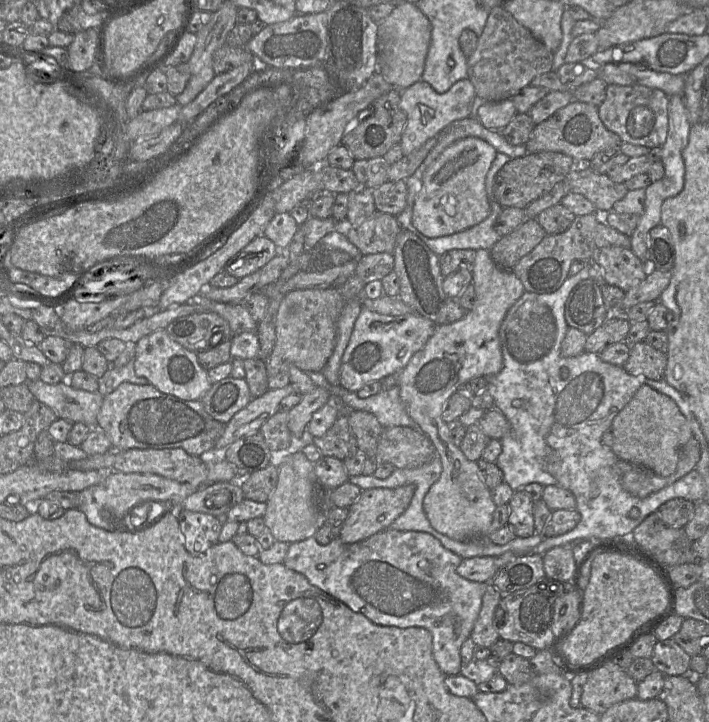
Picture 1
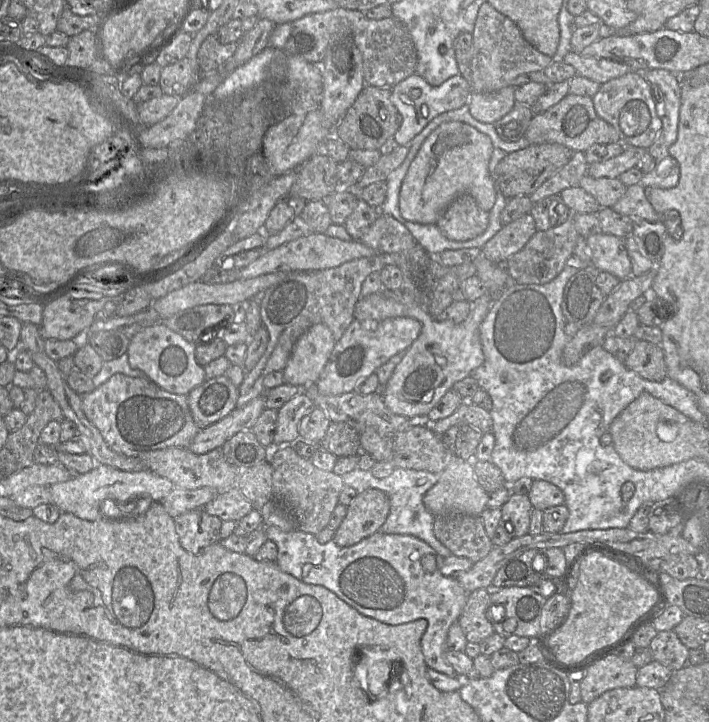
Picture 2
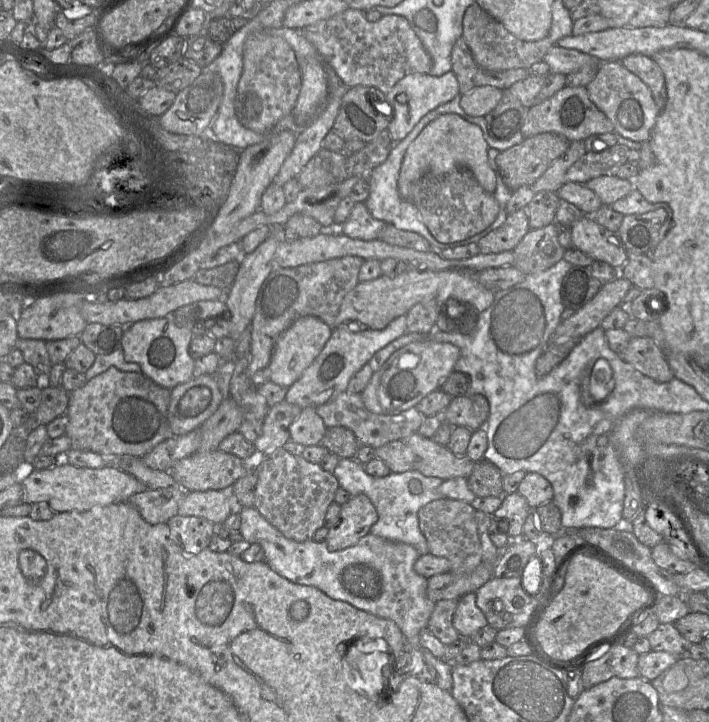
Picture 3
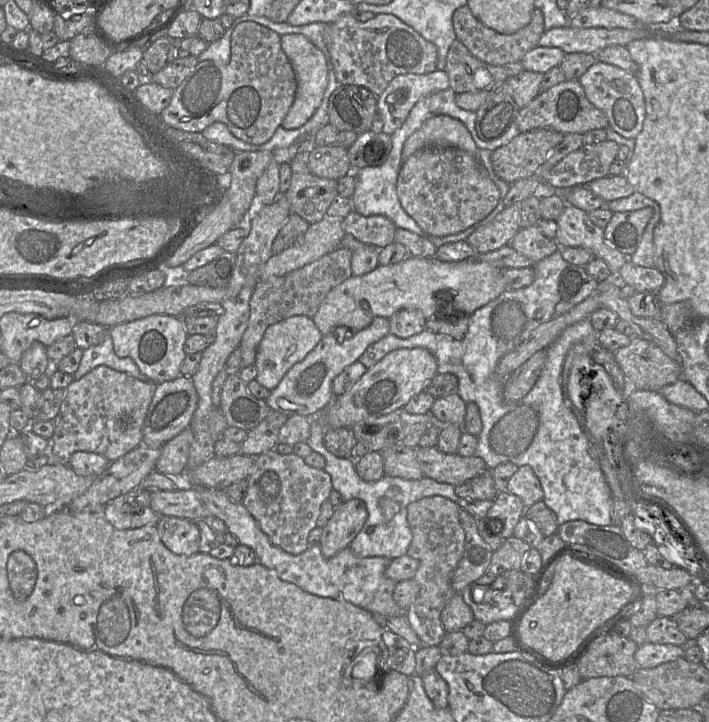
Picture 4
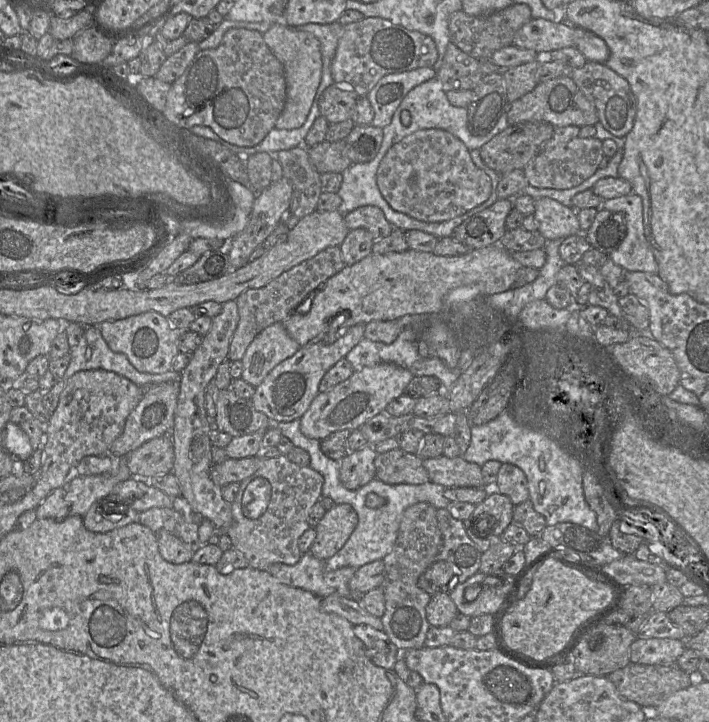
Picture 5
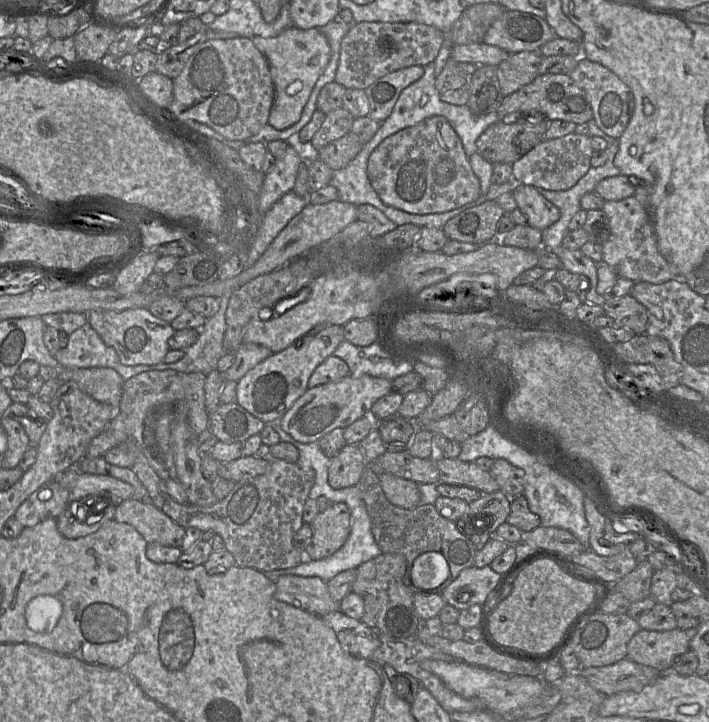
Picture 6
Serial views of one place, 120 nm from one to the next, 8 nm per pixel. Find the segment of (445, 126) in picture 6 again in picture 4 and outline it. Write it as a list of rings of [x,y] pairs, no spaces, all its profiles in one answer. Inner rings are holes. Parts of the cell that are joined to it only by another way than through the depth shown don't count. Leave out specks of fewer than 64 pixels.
[[[427,147],[402,163],[397,195],[403,209],[425,232],[443,237],[466,230],[491,214],[499,201],[499,188],[469,153],[455,147]]]

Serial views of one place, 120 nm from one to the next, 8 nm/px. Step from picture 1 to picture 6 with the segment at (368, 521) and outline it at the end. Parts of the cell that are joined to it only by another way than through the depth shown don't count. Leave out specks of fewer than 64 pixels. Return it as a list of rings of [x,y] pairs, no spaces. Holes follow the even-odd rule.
[[[343,502],[319,512],[311,522],[312,537],[303,551],[305,559],[320,560],[334,554],[346,542],[351,526],[351,511]]]

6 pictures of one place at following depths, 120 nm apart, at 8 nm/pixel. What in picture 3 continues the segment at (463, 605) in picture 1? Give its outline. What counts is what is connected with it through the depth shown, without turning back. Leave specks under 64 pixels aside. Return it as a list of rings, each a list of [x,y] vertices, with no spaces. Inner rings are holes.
[[[254,507],[242,508],[238,515],[241,519],[239,532],[243,540],[262,547],[265,555],[264,562],[274,572],[292,583],[315,587],[333,600],[343,601],[359,610],[393,621],[400,628],[412,648],[422,650],[428,672],[432,676],[432,683],[442,690],[451,691],[453,663],[436,658],[430,651],[420,647],[420,633],[422,630],[427,630],[427,624],[436,602],[428,598],[427,578],[414,570],[414,564],[420,554],[413,546],[368,534],[354,546],[337,552],[330,552],[325,541],[314,542],[311,539],[305,542],[295,542],[285,538]]]

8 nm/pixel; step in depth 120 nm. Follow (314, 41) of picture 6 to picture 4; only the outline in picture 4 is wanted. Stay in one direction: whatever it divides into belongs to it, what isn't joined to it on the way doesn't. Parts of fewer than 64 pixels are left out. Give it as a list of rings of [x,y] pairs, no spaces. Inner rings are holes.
[[[302,34],[282,35],[281,47],[291,62],[297,79],[296,96],[281,127],[293,130],[303,126],[320,106],[328,83],[328,68],[323,53]]]

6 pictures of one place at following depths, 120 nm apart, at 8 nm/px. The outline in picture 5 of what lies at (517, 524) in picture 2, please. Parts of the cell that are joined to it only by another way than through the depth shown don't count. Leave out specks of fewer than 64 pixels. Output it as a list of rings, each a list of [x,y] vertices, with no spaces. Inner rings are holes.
[[[490,490],[487,497],[476,505],[470,522],[482,517],[491,516],[496,519],[495,528],[490,535],[501,538],[503,531],[512,523],[514,504],[510,498],[496,490]]]

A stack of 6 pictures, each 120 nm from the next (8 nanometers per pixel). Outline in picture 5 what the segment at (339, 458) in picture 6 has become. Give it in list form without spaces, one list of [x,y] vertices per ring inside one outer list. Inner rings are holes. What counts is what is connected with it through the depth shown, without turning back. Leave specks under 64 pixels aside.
[[[372,445],[347,453],[340,460],[339,478],[345,488],[359,489],[376,478],[374,461],[378,453]]]

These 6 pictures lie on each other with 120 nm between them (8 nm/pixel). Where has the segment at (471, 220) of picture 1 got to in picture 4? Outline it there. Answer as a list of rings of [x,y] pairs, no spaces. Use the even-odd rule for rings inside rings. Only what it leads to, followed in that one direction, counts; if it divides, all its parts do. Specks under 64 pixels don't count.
[[[438,115],[426,122],[405,142],[402,163],[417,151],[427,147],[455,147],[478,160],[477,147],[468,128],[449,115]]]

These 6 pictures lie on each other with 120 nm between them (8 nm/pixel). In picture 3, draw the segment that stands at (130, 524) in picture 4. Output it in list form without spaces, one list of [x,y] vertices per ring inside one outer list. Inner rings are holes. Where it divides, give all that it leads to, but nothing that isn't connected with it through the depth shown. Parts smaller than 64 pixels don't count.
[[[178,485],[166,488],[148,488],[132,495],[127,502],[134,505],[142,518],[150,524],[167,522],[178,514],[186,491]]]

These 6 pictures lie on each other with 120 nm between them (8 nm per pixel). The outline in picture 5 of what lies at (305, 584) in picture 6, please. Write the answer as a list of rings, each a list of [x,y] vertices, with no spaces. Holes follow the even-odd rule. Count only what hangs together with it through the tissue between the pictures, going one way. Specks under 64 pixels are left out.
[[[329,595],[321,598],[321,607],[326,612],[338,614],[353,625],[365,624],[378,630],[383,628],[381,618],[362,608],[358,598]]]

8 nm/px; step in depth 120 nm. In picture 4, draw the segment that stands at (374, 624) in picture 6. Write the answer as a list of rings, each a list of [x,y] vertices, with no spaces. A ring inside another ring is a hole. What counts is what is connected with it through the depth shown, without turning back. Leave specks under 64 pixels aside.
[[[443,496],[424,497],[407,507],[412,541],[406,555],[419,561],[413,580],[420,590],[414,603],[406,610],[405,617],[422,645],[427,647],[438,646],[447,633],[441,622],[441,612],[456,594],[452,587],[452,575],[463,555],[465,543],[459,510],[457,503]]]

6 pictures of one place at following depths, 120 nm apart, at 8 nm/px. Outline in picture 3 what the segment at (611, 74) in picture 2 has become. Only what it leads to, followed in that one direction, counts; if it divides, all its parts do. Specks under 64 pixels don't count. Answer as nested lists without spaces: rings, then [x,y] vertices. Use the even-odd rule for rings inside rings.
[[[557,45],[547,51],[543,61],[549,65],[551,73],[564,75],[577,72],[582,68],[597,68],[598,70],[602,63],[598,58],[587,53]]]

